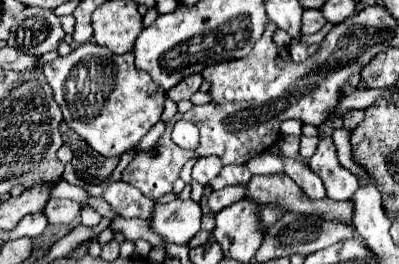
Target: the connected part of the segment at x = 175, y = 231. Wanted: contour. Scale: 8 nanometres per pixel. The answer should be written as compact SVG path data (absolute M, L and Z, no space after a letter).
M172 200L170 204L156 204L152 230L168 244L186 244L200 230L202 210L194 200Z

